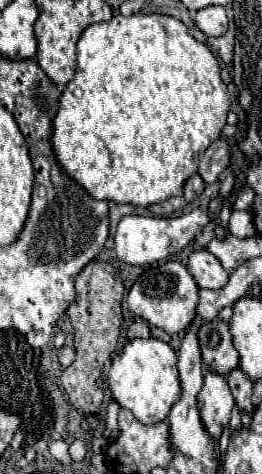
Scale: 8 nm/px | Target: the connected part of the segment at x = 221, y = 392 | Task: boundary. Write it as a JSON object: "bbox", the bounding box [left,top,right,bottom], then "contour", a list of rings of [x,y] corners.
{"bbox":[198,370,234,438],"contour":[[[212,370],[204,372],[204,386],[198,394],[198,408],[202,422],[212,438],[220,438],[222,428],[230,422],[230,412],[234,408],[232,390],[222,374],[214,374]]]}

